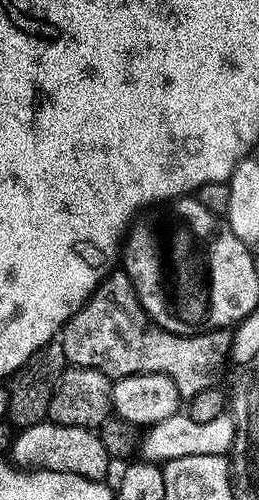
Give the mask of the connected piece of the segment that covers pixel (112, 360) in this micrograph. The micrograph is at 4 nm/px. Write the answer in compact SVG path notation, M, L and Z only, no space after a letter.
M112 270L65 322L58 333L58 343L69 365L93 368L110 378L143 372L166 374L174 386L178 386L181 397L187 398L217 383L216 375L230 356L232 332L214 328L195 336L179 336L159 328L148 319L146 310L138 302L130 278L122 270Z

